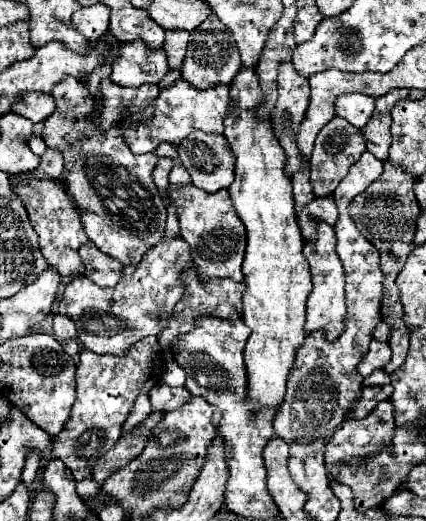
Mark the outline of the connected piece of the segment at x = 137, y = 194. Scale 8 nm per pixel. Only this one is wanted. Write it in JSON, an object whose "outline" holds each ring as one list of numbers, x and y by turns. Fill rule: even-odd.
{"outline":[[66,76,50,94,56,100,56,112,44,120,40,136,48,148,64,156,62,182,80,212,88,238,120,264,138,264,140,258,156,246,166,224,166,214,158,214,158,204,162,204,160,192,150,178,158,156,154,152,132,156,120,136,120,126,100,136,84,118,84,114,92,112,92,96,80,80]]}

